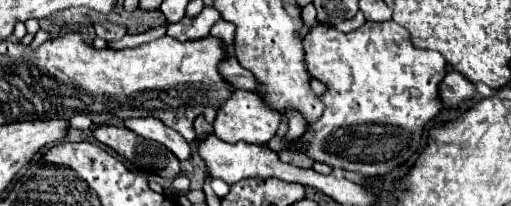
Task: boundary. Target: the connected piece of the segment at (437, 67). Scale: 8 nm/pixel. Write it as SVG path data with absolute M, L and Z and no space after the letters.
M393 20L365 22L349 34L315 24L303 46L311 76L327 86L321 120L299 138L307 156L331 168L383 176L419 152L425 126L443 110L439 84L447 70L439 52L415 48L409 32Z

